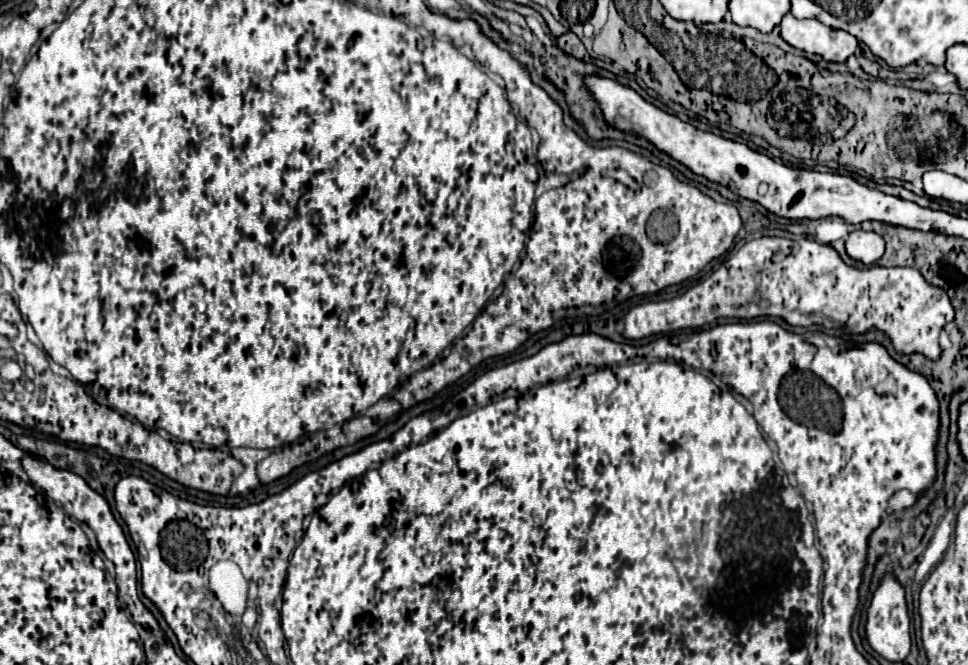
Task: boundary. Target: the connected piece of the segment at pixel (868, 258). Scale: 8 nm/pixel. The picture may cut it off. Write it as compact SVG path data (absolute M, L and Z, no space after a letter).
M854 230L846 240L846 252L852 260L860 260L862 264L870 266L884 254L884 238L876 232Z

